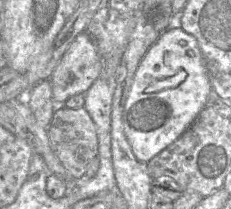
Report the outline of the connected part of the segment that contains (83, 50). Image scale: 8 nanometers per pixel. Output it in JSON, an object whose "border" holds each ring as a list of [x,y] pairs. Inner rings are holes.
{"border":[[[86,31],[77,35],[50,77],[54,103],[64,105],[69,97],[84,94],[102,69],[102,57],[90,35]]]}

